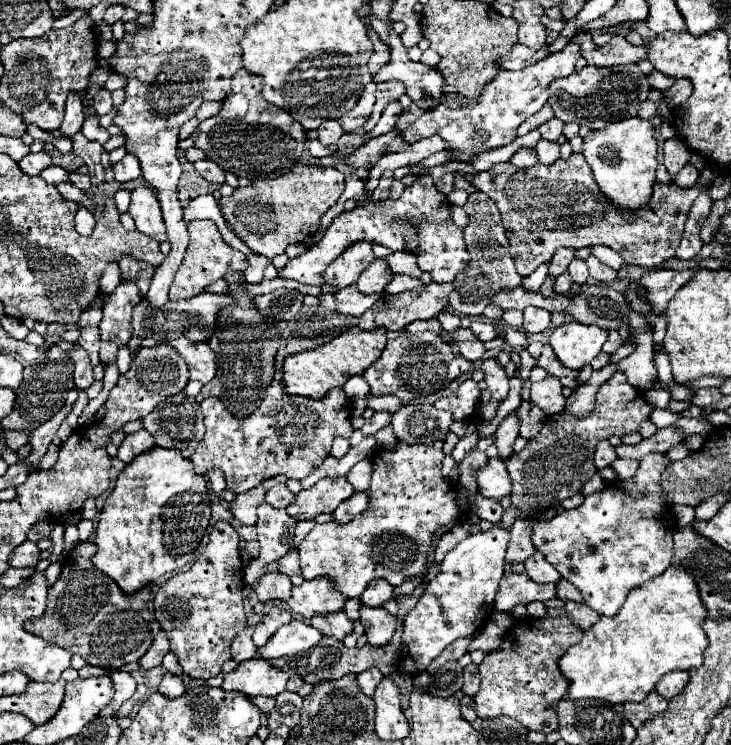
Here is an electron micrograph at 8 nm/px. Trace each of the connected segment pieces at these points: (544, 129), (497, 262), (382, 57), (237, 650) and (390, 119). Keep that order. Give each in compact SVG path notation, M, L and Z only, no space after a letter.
M554 117L554 119L546 121L546 123L542 123L538 129L542 133L542 139L546 139L546 141L558 141L562 137L562 131L564 131L564 121Z
M474 191L468 195L468 201L464 205L464 211L468 215L468 225L464 227L464 241L470 253L468 267L454 279L454 291L450 293L450 307L466 317L478 317L482 315L484 307L490 303L490 297L500 289L514 289L522 283L522 277L518 275L514 267L514 259L508 251L508 239L502 225L500 211L496 203L488 197L480 197L480 191Z
M368 30L367 35L374 46L374 53L369 59L368 68L372 75L384 66L390 59L390 48L381 41L374 30Z
M246 627L244 631L240 631L240 635L236 635L236 639L232 641L232 647L230 647L230 653L232 653L232 659L236 663L242 663L242 661L248 661L256 655L256 645L252 643L252 633L254 629L252 627Z
M392 101L392 103L388 103L386 109L382 111L382 115L380 115L378 125L376 125L368 135L370 135L370 137L378 137L378 135L384 135L384 133L392 131L394 125L396 125L396 121L398 121L398 117L400 117L400 113L402 113L400 101Z

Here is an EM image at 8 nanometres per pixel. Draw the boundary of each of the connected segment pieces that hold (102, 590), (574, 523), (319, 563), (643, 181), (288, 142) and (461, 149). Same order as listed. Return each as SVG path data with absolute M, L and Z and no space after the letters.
M90 541L78 543L68 553L68 557L62 563L62 573L60 573L58 581L48 589L48 607L46 607L44 615L24 621L24 629L32 635L42 637L44 641L48 641L52 645L64 647L70 653L84 657L90 665L98 665L104 669L118 669L122 665L138 661L152 645L152 627L150 627L152 615L148 611L150 589L144 587L144 589L136 591L134 595L126 595L108 575L104 575L100 569L96 569L92 565L90 559L94 557L94 553L96 553L96 545Z
M648 455L640 461L638 473L630 481L610 483L604 491L588 495L576 509L562 511L550 521L538 521L532 531L534 547L552 563L552 567L570 583L574 583L586 603L600 615L616 615L626 601L628 591L644 585L646 581L662 575L672 559L672 533L674 521L670 507L660 499L660 475L668 465L666 455Z
M398 441L398 447L392 449L376 449L374 451L374 471L372 483L368 489L370 503L368 509L356 519L348 523L336 523L334 519L328 523L316 523L314 529L300 543L300 565L302 577L330 577L336 589L344 597L360 597L372 579L386 579L390 585L398 587L404 581L410 581L424 573L428 555L436 541L436 533L440 527L448 527L454 519L462 517L462 507L458 501L458 487L448 483L442 475L442 441L434 441L430 445L408 445Z
M638 117L624 119L618 123L608 125L606 129L592 131L584 139L584 159L588 161L594 179L600 187L600 191L606 195L606 199L618 207L620 211L640 211L648 207L656 183L656 139L654 139L654 127L650 121L642 121Z
M240 69L232 77L232 91L224 99L218 115L202 121L198 131L190 135L198 149L206 153L210 161L236 177L248 179L274 179L288 173L304 151L306 131L284 109L268 103L262 95L260 75Z
M572 39L558 53L548 55L546 59L520 69L520 71L502 71L492 83L484 87L484 93L476 101L444 101L438 107L424 111L420 119L416 119L404 133L404 141L414 143L430 135L440 135L446 141L446 149L456 153L458 161L470 161L472 155L502 147L514 141L518 125L540 111L548 101L548 85L558 77L566 77L576 69L576 61L580 59L580 47Z

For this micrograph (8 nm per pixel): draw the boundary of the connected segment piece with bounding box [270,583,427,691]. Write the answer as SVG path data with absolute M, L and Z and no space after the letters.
M424 583L411 594L399 599L397 631L392 641L390 641L388 645L384 645L384 647L372 647L372 645L366 643L362 649L358 649L358 647L348 649L348 647L344 647L344 643L338 643L338 641L334 641L334 639L322 639L316 647L312 647L312 649L306 651L304 655L280 657L280 659L272 659L270 663L290 675L290 679L288 679L288 691L298 691L302 683L316 683L316 681L322 681L322 679L336 679L336 677L342 677L342 675L346 675L346 673L362 673L362 671L366 671L366 669L370 669L370 667L378 667L384 675L392 675L392 673L398 669L398 665L400 665L401 638L406 615L416 606L418 599L424 594L426 587L427 584Z

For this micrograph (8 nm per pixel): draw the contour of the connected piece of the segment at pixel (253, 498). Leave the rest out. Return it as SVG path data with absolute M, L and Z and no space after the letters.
M276 475L272 479L266 479L264 483L260 483L260 487L254 487L248 493L240 493L234 497L234 501L230 501L230 513L234 519L238 519L242 525L254 525L256 523L256 509L258 505L264 501L264 495L270 487L278 485L278 483L286 483L284 475Z

